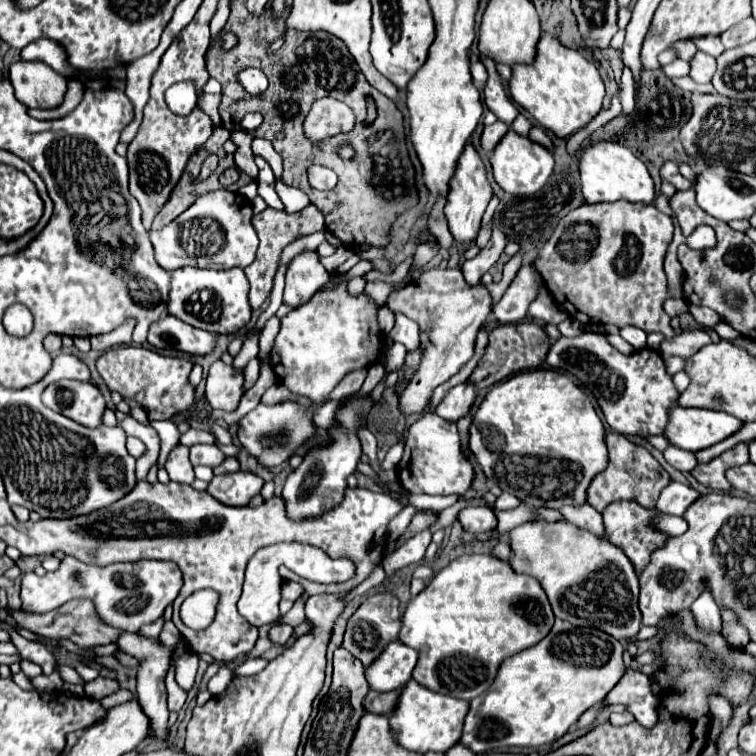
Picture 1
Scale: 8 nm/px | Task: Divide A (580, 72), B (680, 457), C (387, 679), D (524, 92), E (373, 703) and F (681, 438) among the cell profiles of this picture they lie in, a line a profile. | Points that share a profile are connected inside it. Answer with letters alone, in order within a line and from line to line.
A D
B
C
E
F

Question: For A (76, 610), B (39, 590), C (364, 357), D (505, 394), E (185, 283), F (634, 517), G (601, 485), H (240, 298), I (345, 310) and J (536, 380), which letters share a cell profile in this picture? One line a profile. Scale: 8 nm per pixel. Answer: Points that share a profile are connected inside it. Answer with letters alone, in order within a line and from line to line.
A
B
C I
D J
E H
F
G

